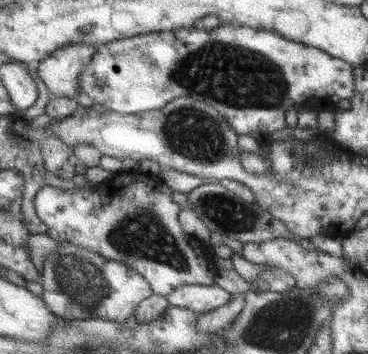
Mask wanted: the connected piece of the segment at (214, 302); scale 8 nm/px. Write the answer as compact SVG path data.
M217 284L214 286L184 285L174 290L168 298L174 306L189 308L204 314L232 302L234 293L228 292Z

